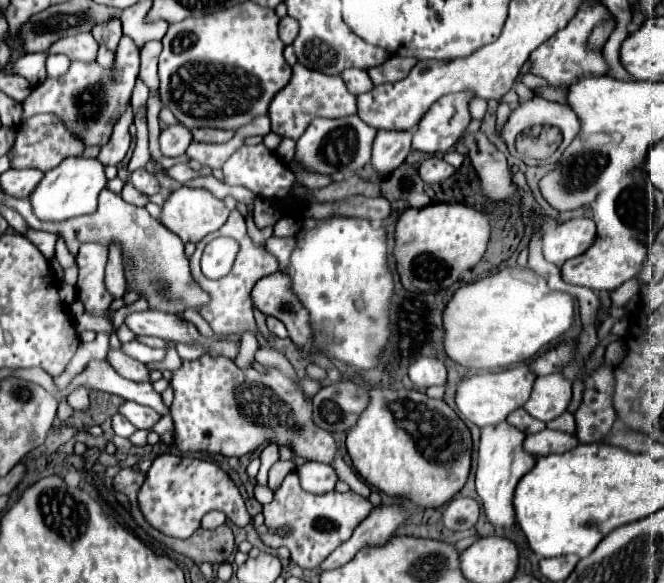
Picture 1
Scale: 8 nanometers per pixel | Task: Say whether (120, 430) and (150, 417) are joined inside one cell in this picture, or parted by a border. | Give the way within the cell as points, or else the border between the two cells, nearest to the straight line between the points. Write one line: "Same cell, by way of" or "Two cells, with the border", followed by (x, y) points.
Two cells, with the border (117, 412), (121, 414), (121, 416), (127, 418), (127, 420), (131, 422), (131, 424), (133, 424), (135, 428), (138, 429)

